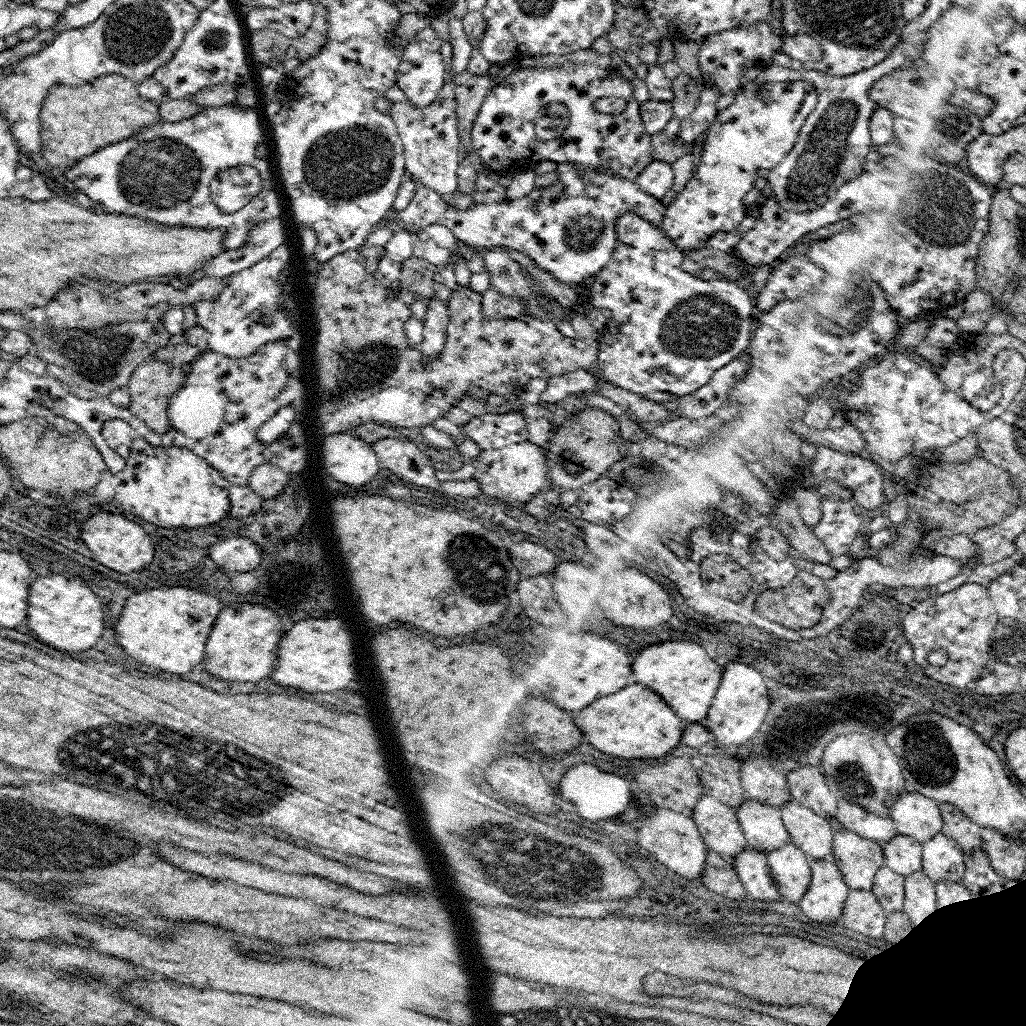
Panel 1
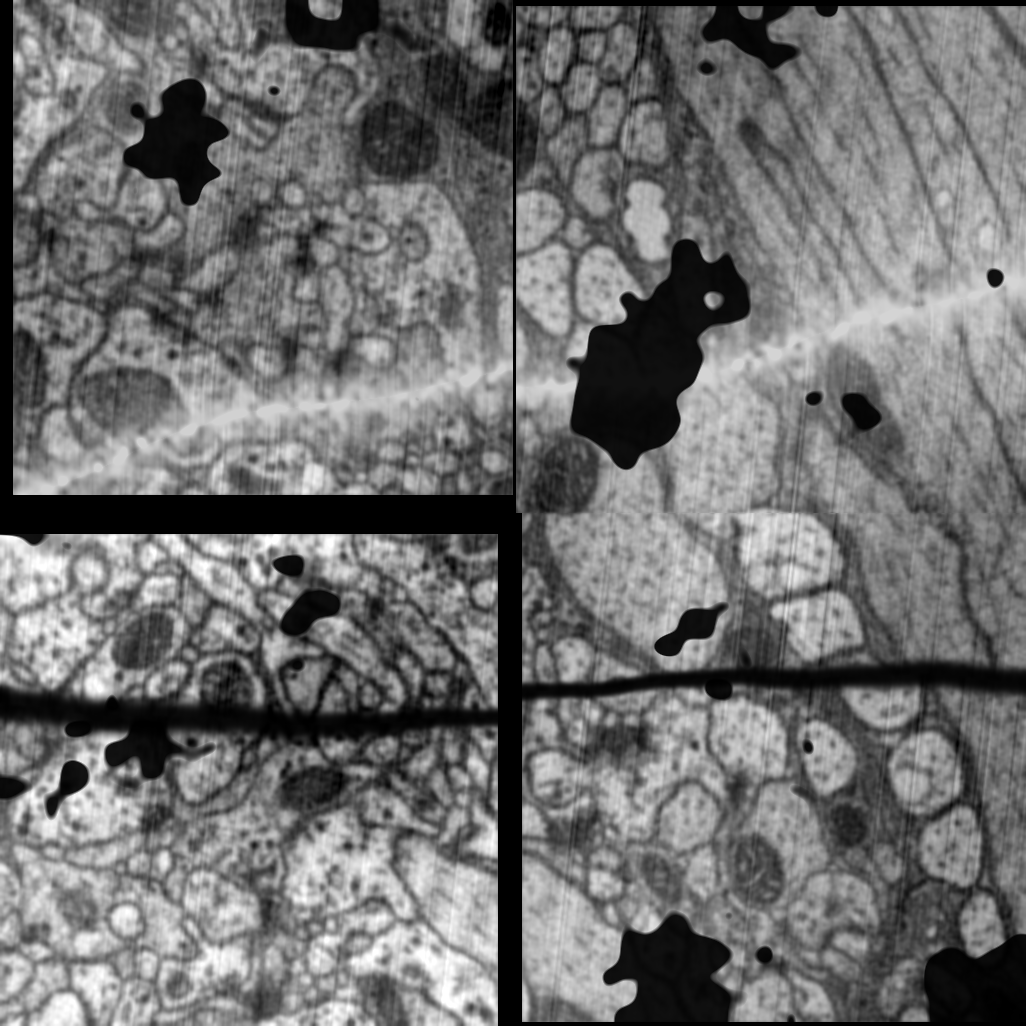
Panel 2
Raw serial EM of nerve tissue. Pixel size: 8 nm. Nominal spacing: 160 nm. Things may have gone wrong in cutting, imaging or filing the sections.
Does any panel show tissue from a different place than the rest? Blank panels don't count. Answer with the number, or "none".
none

